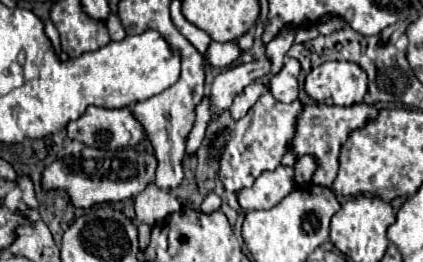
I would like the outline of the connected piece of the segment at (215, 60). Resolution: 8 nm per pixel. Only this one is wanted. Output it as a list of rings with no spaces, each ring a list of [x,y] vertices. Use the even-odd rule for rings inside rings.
[[[235,41],[229,43],[211,43],[209,51],[207,51],[207,59],[213,67],[229,67],[231,63],[235,63],[241,57],[241,47]]]

